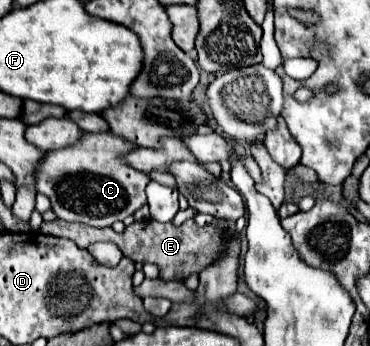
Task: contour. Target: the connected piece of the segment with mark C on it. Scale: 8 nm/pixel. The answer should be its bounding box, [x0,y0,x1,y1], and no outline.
[35,132,151,228]

